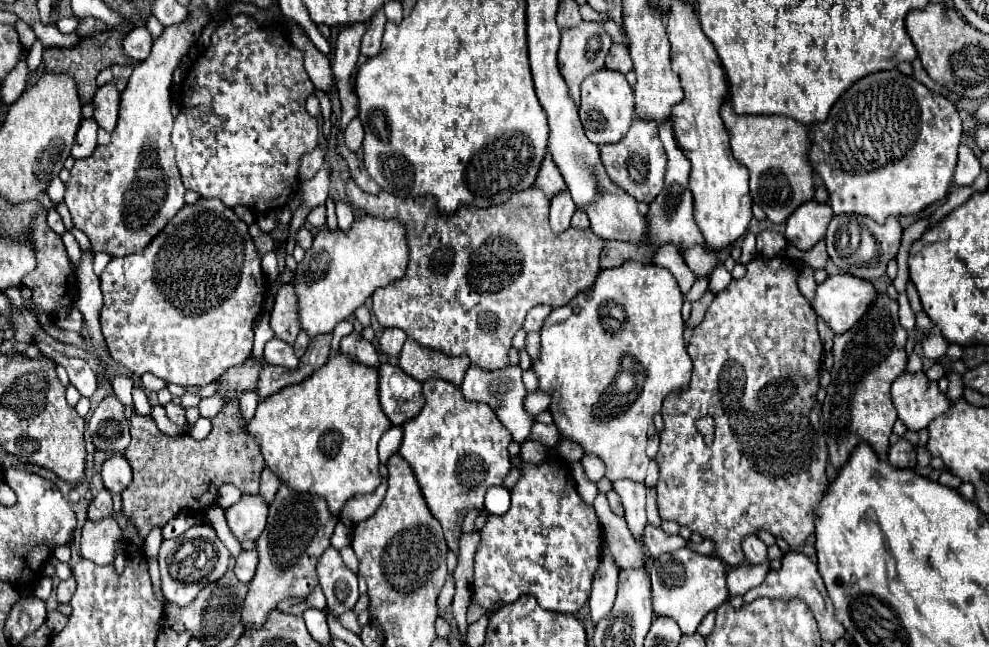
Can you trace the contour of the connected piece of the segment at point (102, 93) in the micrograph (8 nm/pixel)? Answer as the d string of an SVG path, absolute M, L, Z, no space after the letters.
M113 82L101 86L93 98L95 104L95 120L99 122L101 128L105 128L107 132L113 132L115 124L117 124L117 112L119 112L119 90L115 88Z

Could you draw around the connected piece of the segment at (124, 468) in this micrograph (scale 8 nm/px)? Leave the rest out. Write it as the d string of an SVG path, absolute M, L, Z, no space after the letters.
M111 454L101 468L101 478L111 494L121 494L133 480L131 466L123 454Z

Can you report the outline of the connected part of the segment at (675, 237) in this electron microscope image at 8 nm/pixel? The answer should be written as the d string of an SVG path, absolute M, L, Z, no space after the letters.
M671 120L661 122L659 124L659 138L667 150L667 178L665 178L665 188L663 192L655 198L655 202L649 204L649 214L647 220L651 222L651 234L655 234L655 238L659 238L659 248L665 242L675 242L677 246L695 246L695 244L705 244L701 230L697 228L695 220L693 220L693 194L689 190L689 172L691 172L691 162L685 158L683 150L679 148L675 134L673 134L673 126Z

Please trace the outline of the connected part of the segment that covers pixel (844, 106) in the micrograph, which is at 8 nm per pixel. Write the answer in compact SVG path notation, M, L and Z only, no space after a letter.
M885 70L855 82L831 108L823 128L821 122L811 126L809 162L827 186L829 204L835 214L863 214L883 224L887 216L919 214L929 204L947 196L961 140L963 120L955 104L941 94L933 94L911 76L903 76L897 70Z

